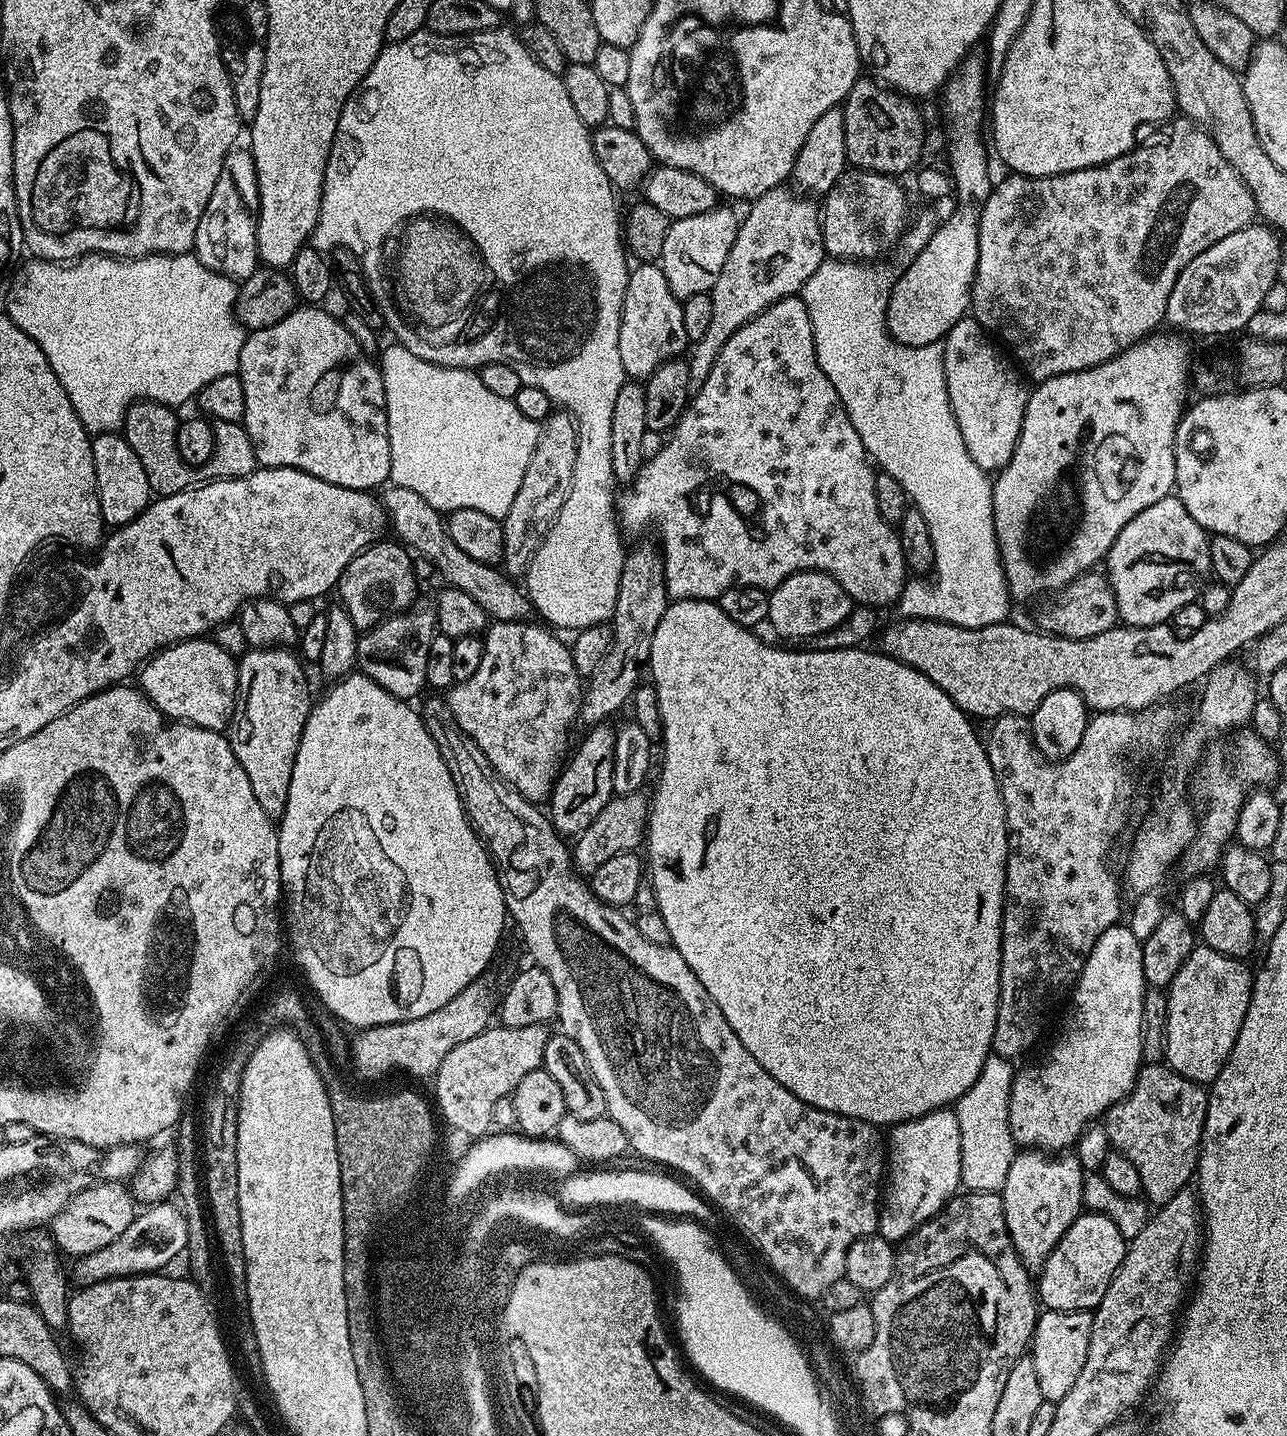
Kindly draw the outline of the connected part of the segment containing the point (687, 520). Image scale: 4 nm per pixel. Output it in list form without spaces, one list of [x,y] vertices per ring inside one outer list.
[[[794,295],[774,302],[764,312],[757,314],[728,339],[726,346],[722,346],[722,354],[718,354],[706,382],[702,382],[702,386],[691,397],[688,408],[665,439],[662,450],[654,458],[645,460],[640,467],[634,481],[636,492],[619,493],[616,515],[625,533],[644,532],[652,527],[660,531],[658,544],[664,553],[664,584],[673,601],[715,601],[736,584],[771,590],[795,572],[824,572],[832,576],[834,582],[838,582],[838,586],[842,586],[842,590],[846,590],[848,597],[857,605],[883,610],[887,604],[895,605],[903,594],[906,565],[897,529],[884,520],[878,510],[878,498],[874,498],[875,481],[876,472],[864,451],[862,438],[858,438],[858,430],[850,426],[850,418],[838,398],[838,390],[830,386],[830,378],[826,378],[818,366],[810,314],[803,299]]]

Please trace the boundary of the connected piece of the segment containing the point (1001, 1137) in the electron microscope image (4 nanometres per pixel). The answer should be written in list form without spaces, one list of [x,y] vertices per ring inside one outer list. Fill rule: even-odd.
[[[995,1054],[988,1056],[974,1086],[954,1105],[958,1131],[962,1133],[960,1183],[969,1192],[1000,1192],[1006,1174],[1010,1174],[1010,1162],[1014,1162],[1018,1151],[1010,1132],[1010,1092],[1016,1073],[1013,1061]]]

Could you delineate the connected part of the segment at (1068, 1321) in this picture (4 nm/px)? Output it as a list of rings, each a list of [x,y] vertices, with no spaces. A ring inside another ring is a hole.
[[[1044,1310],[1037,1315],[1036,1329],[1032,1335],[1030,1355],[1034,1368],[1038,1370],[1038,1387],[1045,1401],[1055,1402],[1066,1398],[1070,1386],[1078,1378],[1086,1354],[1090,1350],[1092,1312],[1053,1312]]]

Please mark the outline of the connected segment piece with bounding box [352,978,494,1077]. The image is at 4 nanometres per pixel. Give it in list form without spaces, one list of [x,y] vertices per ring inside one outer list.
[[[487,979],[475,980],[462,994],[454,994],[442,1010],[426,1014],[422,1018],[407,1020],[401,1024],[383,1024],[366,1028],[352,1044],[352,1060],[364,1076],[384,1076],[387,1072],[408,1071],[412,1076],[431,1077],[442,1066],[442,1058],[454,1050],[454,1046],[468,1044],[470,1038],[478,1038],[494,1020],[494,996]]]

